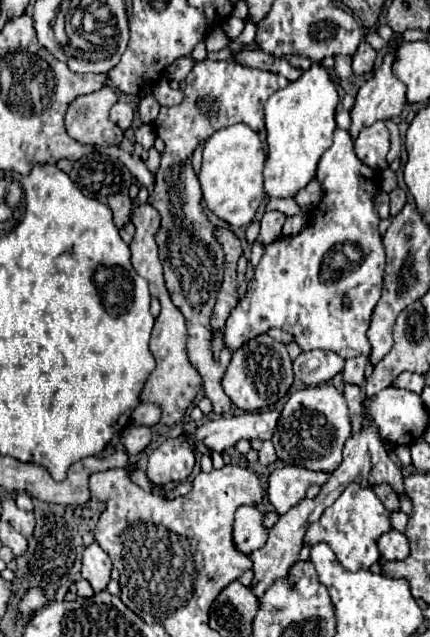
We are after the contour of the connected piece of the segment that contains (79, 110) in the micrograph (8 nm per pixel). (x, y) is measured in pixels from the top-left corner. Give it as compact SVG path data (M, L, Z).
M104 85L96 93L76 97L66 111L66 131L68 131L68 135L72 139L80 141L80 143L86 143L86 145L120 145L124 133L118 125L110 123L110 119L108 119L108 111L112 109L112 105L116 101L118 101L118 95L110 85Z

